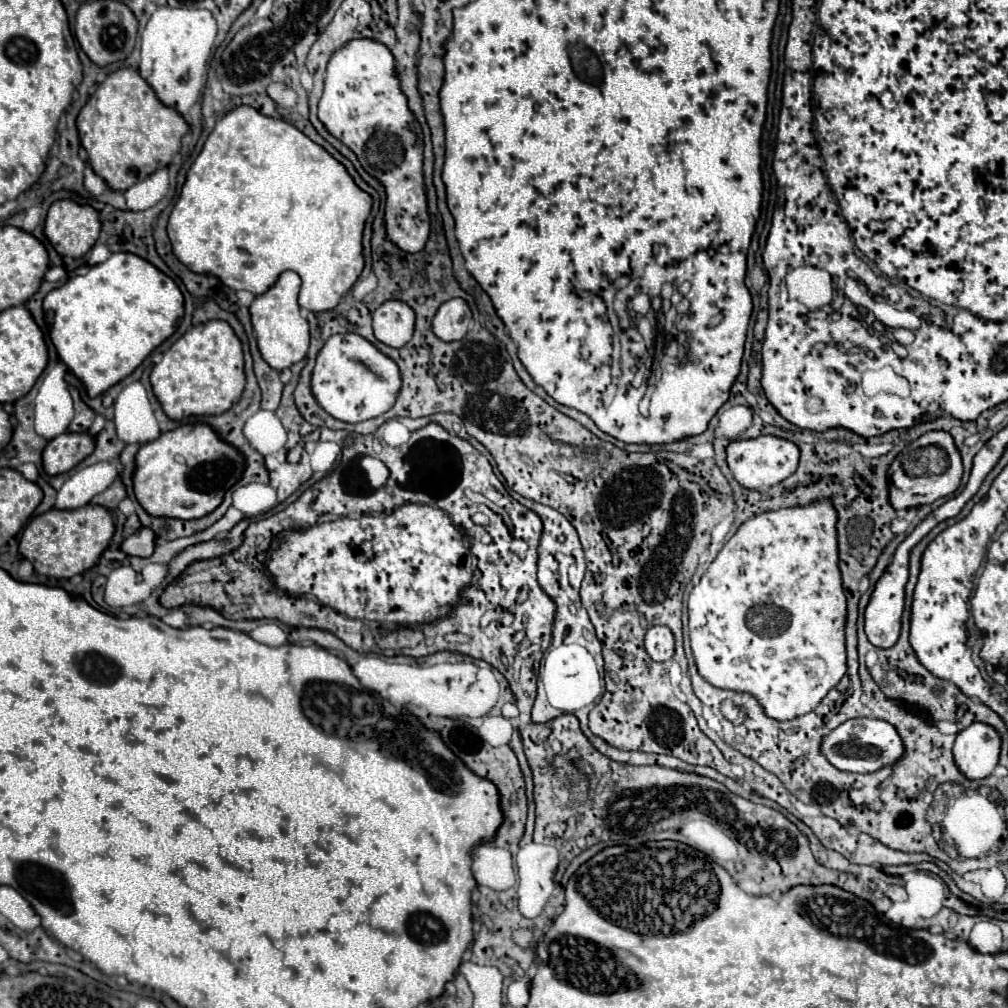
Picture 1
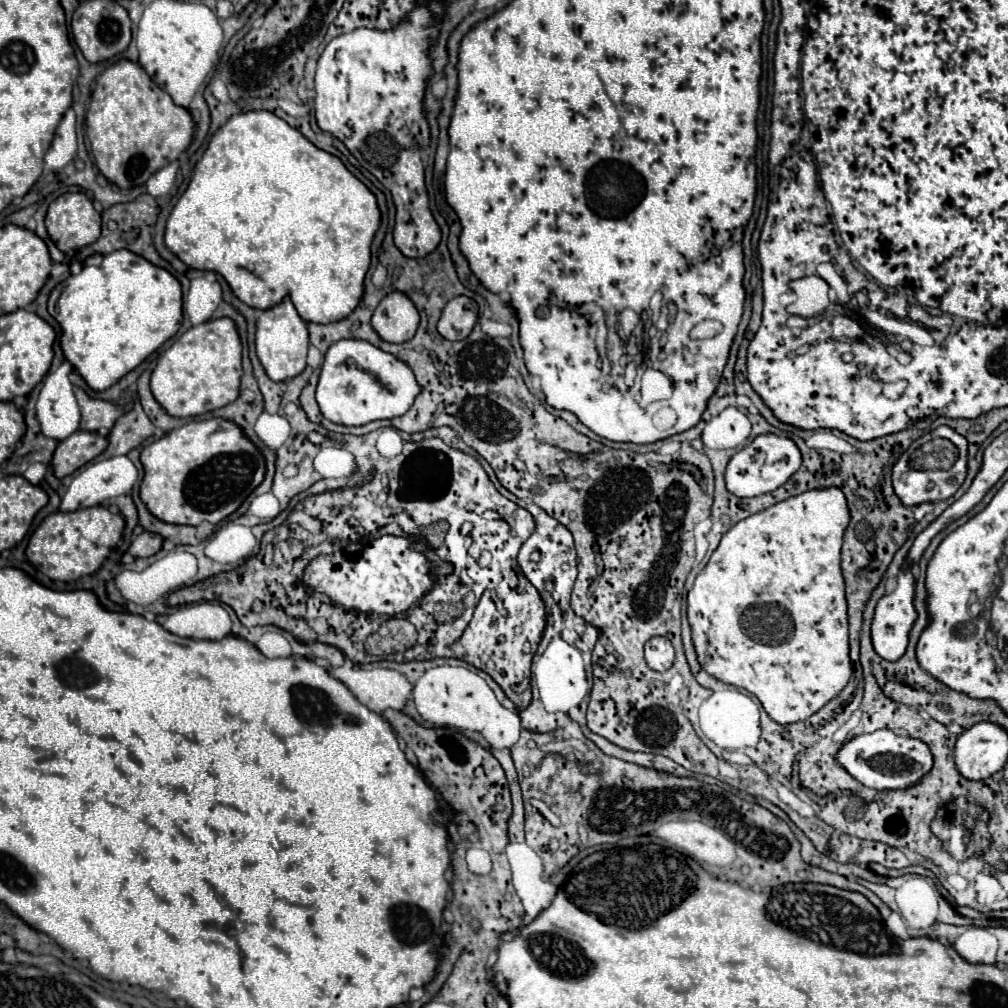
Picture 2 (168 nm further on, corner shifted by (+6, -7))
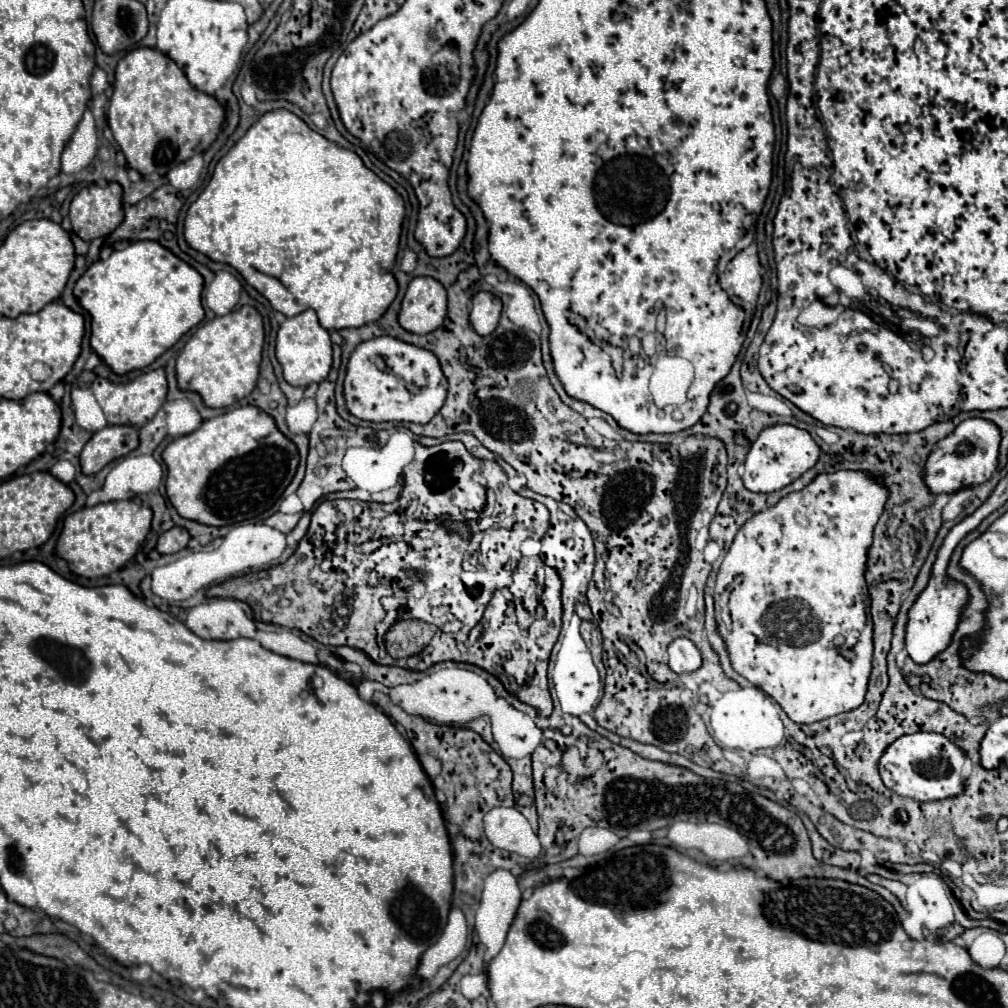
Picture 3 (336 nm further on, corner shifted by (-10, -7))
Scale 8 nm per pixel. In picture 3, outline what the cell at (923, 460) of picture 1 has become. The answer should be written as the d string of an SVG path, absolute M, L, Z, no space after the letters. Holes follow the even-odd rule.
M984 418L964 420L950 436L940 440L932 450L924 470L924 482L934 494L952 494L960 488L984 484L998 468L1000 440L1002 440L1000 428L994 422Z

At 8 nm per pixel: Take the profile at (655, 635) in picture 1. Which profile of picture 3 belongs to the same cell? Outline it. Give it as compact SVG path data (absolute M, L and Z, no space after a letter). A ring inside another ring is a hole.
M676 638L668 646L668 654L670 654L670 668L676 674L694 672L694 670L698 670L702 666L702 654L700 654L700 650L688 638Z

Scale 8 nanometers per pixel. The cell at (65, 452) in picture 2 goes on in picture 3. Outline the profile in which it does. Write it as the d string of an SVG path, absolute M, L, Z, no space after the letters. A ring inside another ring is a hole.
M106 426L98 430L82 450L80 466L84 474L96 474L112 460L118 460L140 444L138 428L134 426Z

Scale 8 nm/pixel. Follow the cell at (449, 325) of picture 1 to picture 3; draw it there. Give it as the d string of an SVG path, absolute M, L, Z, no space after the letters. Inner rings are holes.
M478 292L472 300L470 324L476 328L480 336L488 336L498 326L498 318L502 312L502 300L492 292Z

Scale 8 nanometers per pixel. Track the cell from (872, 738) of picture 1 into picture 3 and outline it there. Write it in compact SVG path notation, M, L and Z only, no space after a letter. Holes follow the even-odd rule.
M916 732L898 738L884 756L880 758L880 776L886 788L894 790L900 796L930 802L930 800L944 800L964 792L964 780L960 772L960 762L966 760L962 748L950 742L946 736L936 732Z

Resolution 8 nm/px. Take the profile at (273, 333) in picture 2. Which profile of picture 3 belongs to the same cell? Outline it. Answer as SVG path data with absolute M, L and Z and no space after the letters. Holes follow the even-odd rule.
M306 310L294 318L286 318L276 336L276 358L282 364L286 382L292 386L306 388L312 382L326 380L332 368L332 342L328 330L320 326L314 310Z

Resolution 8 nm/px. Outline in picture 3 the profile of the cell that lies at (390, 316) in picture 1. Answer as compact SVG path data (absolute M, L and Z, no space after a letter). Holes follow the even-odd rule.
M416 276L406 290L398 320L408 332L428 334L444 322L448 312L446 302L446 288L438 280Z

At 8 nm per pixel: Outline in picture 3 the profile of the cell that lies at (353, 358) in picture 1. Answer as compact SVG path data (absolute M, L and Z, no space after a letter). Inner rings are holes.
M378 336L356 346L350 356L344 380L348 410L370 422L416 422L428 424L442 408L448 394L448 380L434 352L402 342L392 336Z

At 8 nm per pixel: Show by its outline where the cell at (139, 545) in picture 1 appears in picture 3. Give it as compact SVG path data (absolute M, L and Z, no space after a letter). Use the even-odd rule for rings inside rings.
M174 526L172 530L164 532L160 538L158 538L158 546L156 550L160 554L174 554L174 552L180 552L188 546L190 542L190 534L186 528L180 528L180 526Z

